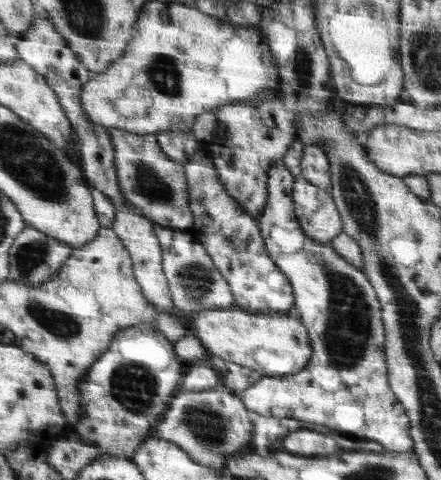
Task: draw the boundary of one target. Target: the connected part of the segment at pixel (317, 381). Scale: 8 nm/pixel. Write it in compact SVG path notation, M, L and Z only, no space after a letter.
M282 160L276 161L268 171L268 204L264 213L256 217L256 220L260 221L260 225L264 225L264 237L268 237L268 249L272 249L272 257L280 261L280 269L284 269L284 273L292 277L292 285L296 285L293 313L307 327L313 354L302 372L291 374L289 377L262 376L242 392L243 403L253 414L325 425L336 431L344 431L348 435L377 441L386 450L398 453L413 451L414 438L411 436L410 418L392 392L390 375L387 373L385 330L381 305L375 290L363 271L340 257L331 242L316 242L307 236L296 217L291 198L295 178Z

